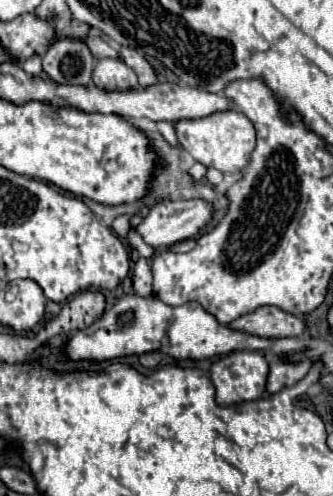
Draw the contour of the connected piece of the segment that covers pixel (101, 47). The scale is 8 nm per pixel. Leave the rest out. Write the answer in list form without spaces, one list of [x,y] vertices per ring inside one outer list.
[[[91,36],[91,38],[87,38],[87,46],[91,48],[91,52],[93,52],[97,58],[105,58],[105,56],[109,56],[109,58],[117,58],[117,60],[121,60],[117,48],[111,46],[109,42],[101,40],[101,36]]]

